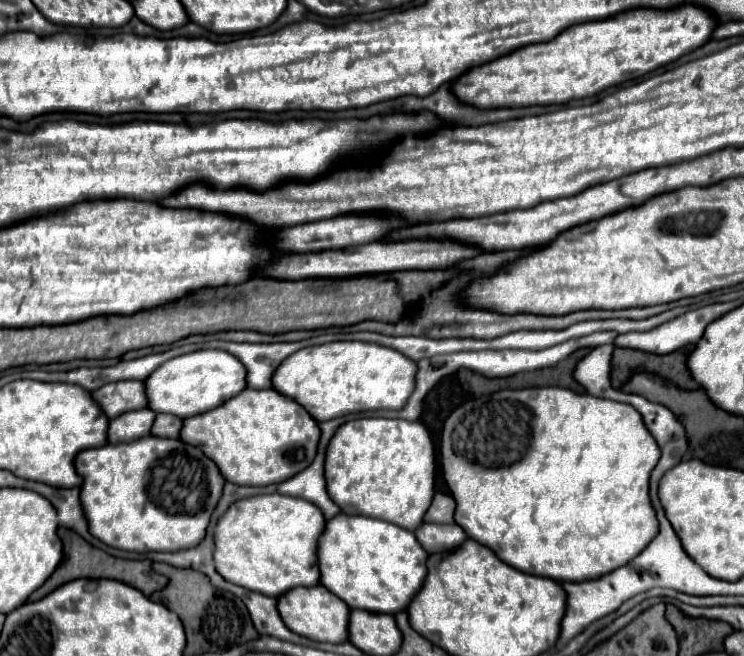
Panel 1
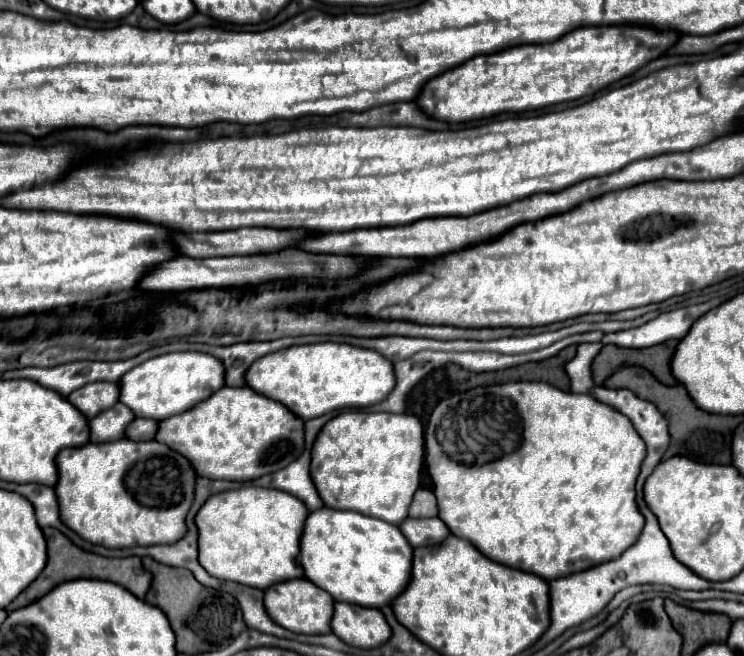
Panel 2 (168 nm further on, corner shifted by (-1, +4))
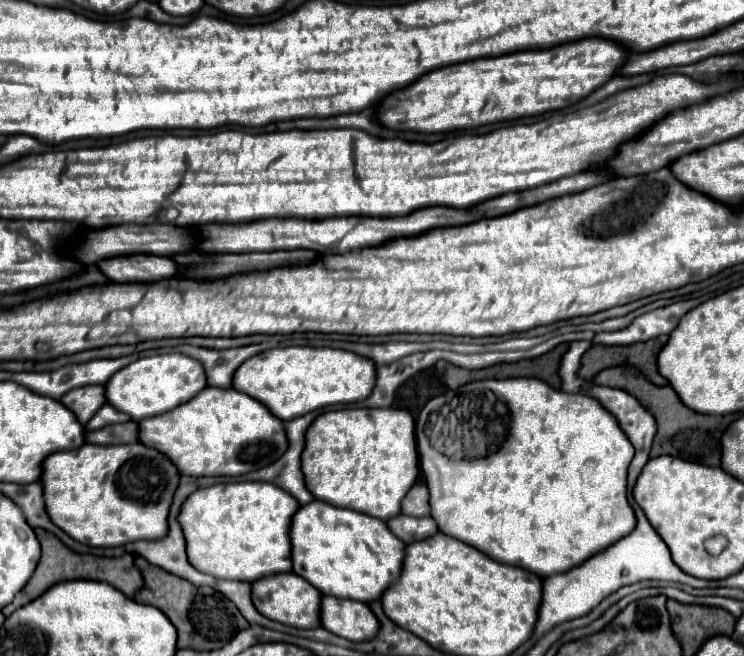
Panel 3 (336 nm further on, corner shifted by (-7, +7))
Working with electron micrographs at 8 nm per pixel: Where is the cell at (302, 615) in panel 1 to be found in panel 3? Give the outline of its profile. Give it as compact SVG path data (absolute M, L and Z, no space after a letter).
M283 572L279 576L267 576L251 584L251 600L255 600L255 608L263 612L263 616L295 626L295 628L319 628L319 596L307 580L295 576L293 572Z

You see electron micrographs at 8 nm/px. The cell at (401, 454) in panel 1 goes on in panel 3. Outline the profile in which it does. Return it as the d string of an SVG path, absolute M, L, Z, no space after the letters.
M397 408L323 412L305 432L301 470L307 490L317 500L389 520L401 512L401 500L419 474L413 418L409 412Z

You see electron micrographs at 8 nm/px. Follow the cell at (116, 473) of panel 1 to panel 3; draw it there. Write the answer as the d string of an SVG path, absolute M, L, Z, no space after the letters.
M83 444L77 450L69 450L69 452L55 452L51 456L47 456L47 460L43 460L43 502L47 504L47 514L51 518L51 522L61 528L65 534L69 534L73 540L87 544L87 546L95 546L95 548L113 548L113 546L123 546L129 544L131 540L157 540L163 538L167 534L167 514L169 514L169 506L173 500L173 494L177 490L179 484L179 472L177 468L171 464L171 460L167 456L163 456L161 452L147 448L143 444L125 444L125 446L95 446L95 444Z

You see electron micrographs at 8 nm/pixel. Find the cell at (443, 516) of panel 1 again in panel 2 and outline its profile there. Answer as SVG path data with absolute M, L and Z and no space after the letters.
M419 489L413 497L413 503L409 507L409 517L437 517L437 499L433 491Z

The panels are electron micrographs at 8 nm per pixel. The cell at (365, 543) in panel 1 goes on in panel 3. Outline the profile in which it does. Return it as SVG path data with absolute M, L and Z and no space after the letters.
M313 500L311 504L299 506L299 510L291 520L289 538L291 538L293 572L305 578L309 584L313 584L321 594L359 600L359 602L371 602L381 598L381 594L389 588L389 584L401 572L405 544L391 534L391 530L383 520L349 510L349 508L337 508L321 500Z

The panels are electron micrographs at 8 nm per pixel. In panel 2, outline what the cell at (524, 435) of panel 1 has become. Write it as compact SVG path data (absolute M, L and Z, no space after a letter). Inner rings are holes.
M515 381L515 383L503 383L503 385L491 385L491 387L475 387L467 393L455 393L443 399L433 409L431 415L433 415L431 423L425 431L425 449L427 449L427 469L435 481L439 519L445 521L445 525L453 535L473 541L473 545L479 547L479 551L489 559L551 581L577 571L585 571L589 567L595 567L597 563L615 559L617 555L621 555L621 551L625 551L625 547L631 547L637 541L637 535L641 535L641 527L645 525L645 519L641 519L641 513L635 501L637 497L635 483L637 483L637 471L641 469L641 459L645 459L645 443L641 443L641 437L637 435L637 431L633 431L633 423L629 423L625 415L609 409L593 395L567 393L549 383ZM437 415L449 415L449 419L455 417L455 421L449 425L445 433L445 443L437 439L441 429L439 425L441 419L437 419Z

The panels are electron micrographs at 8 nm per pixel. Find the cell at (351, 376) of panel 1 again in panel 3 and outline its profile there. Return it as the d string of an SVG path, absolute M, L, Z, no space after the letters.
M289 346L273 348L245 360L235 370L233 388L263 402L279 420L287 422L295 416L319 410L331 404L353 404L371 394L375 384L375 364L347 350Z

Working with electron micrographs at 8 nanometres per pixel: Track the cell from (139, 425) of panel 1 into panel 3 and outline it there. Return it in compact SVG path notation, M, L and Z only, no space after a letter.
M103 404L103 408L99 408L99 412L87 422L87 430L99 430L103 426L109 426L109 424L123 424L123 422L129 422L131 418L115 408L111 408L111 404Z

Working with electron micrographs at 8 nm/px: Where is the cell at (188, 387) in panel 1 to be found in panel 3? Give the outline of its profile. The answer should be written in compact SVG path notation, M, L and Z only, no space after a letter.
M157 354L131 362L127 368L121 368L105 382L105 400L119 412L131 416L139 422L143 418L165 414L185 402L189 402L197 392L207 386L203 366L183 354Z

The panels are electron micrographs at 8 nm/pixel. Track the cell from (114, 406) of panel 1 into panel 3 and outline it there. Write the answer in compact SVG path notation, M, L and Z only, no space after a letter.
M81 386L81 388L75 388L75 390L67 392L65 396L61 396L59 402L75 414L79 424L85 426L91 420L91 416L105 404L103 386Z

